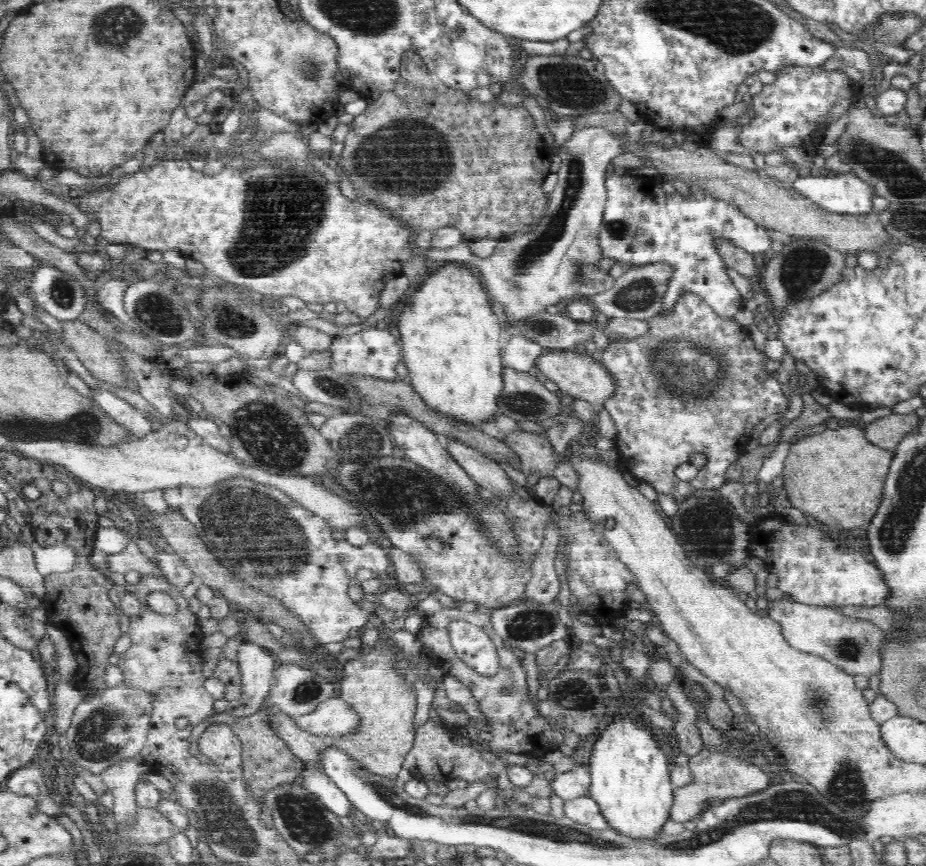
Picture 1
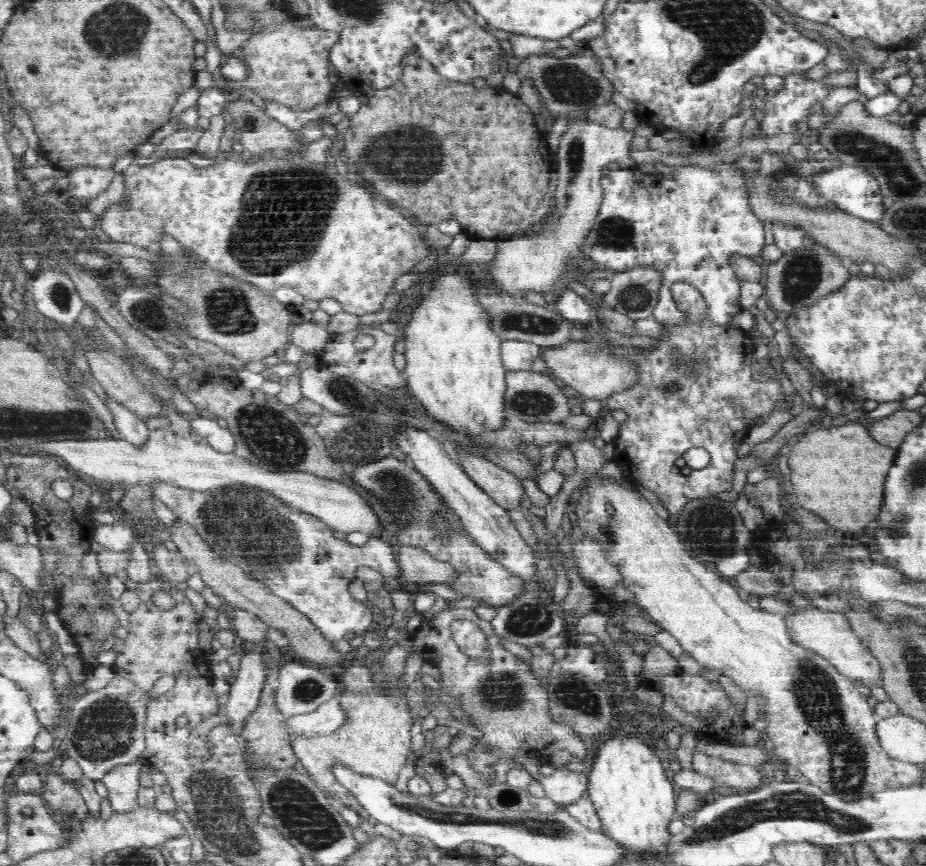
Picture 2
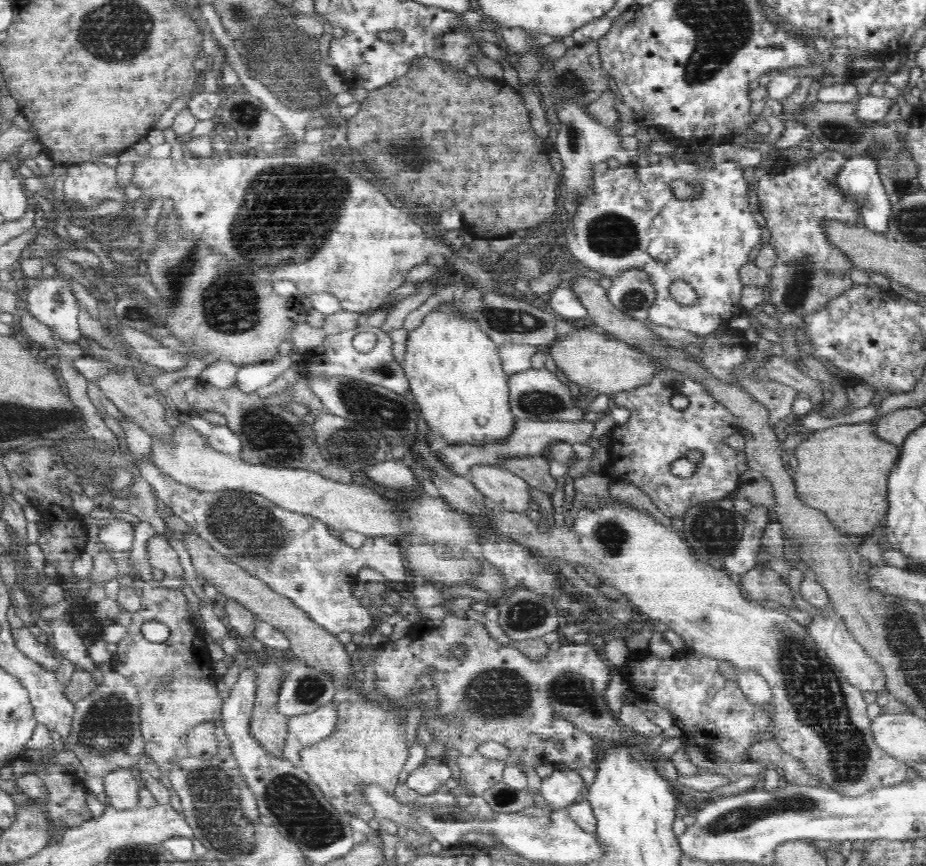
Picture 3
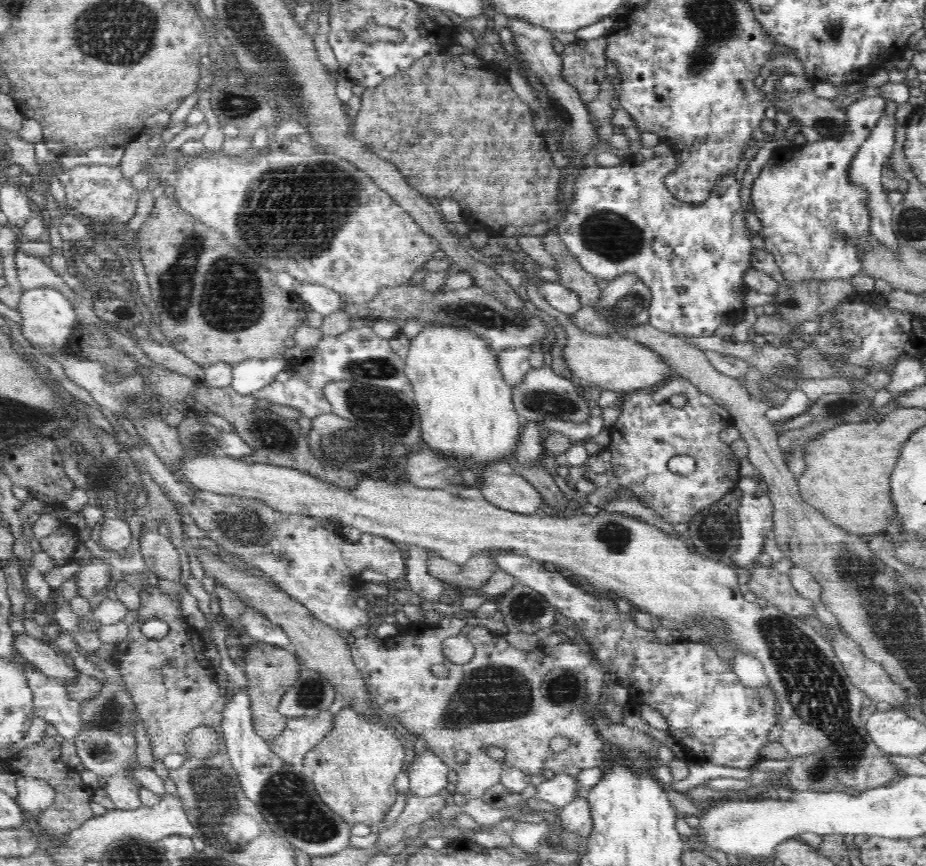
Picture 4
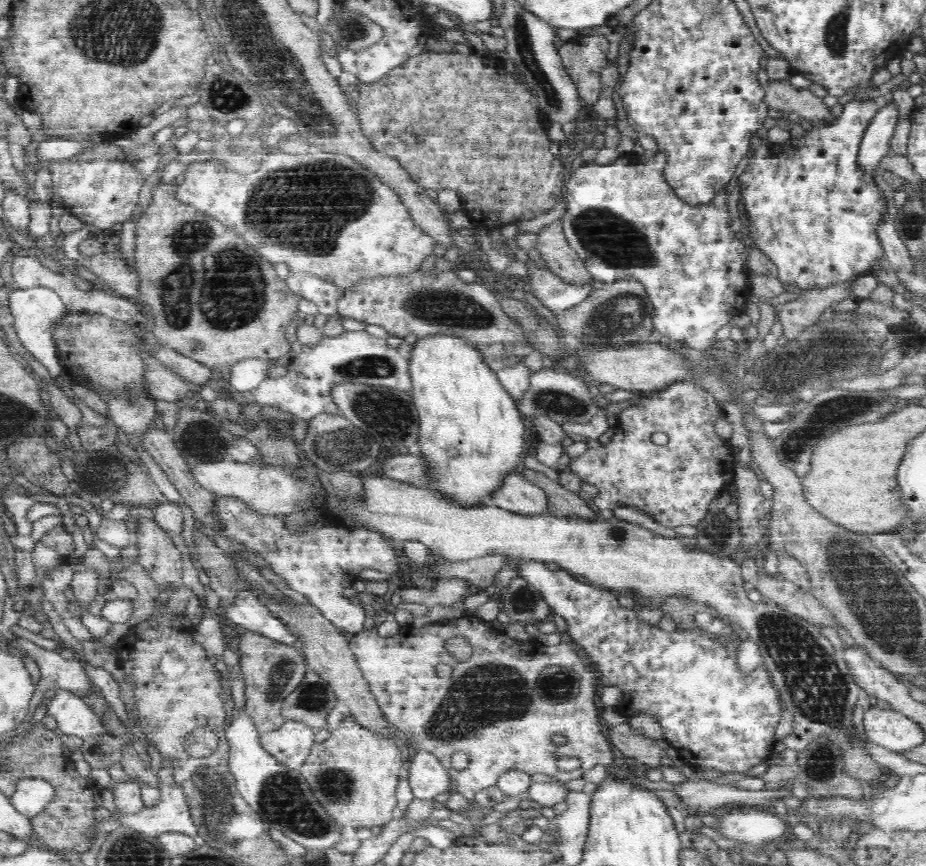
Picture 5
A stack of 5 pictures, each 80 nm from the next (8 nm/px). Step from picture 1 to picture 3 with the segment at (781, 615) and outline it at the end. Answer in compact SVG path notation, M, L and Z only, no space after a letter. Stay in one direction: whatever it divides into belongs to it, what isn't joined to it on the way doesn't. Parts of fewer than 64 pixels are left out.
M829 612L826 616L814 615L810 624L807 625L807 634L816 646L822 647L838 670L843 672L843 676L848 679L852 686L861 691L887 691L886 679L883 668L856 642L852 633L846 628L844 621L834 612Z

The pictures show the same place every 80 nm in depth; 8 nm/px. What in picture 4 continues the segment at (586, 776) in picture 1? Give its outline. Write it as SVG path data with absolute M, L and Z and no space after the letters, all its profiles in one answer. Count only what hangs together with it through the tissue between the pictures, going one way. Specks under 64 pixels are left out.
M555 774L554 778L542 782L537 787L536 798L552 804L560 814L568 803L577 798L578 790L577 778L568 777L565 774Z

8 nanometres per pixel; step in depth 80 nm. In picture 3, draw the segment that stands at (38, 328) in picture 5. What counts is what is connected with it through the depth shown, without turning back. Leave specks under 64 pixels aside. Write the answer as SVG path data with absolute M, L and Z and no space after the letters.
M52 277L35 280L27 292L26 308L36 320L48 324L54 335L66 343L76 343L81 337L78 314L82 308L68 279Z

